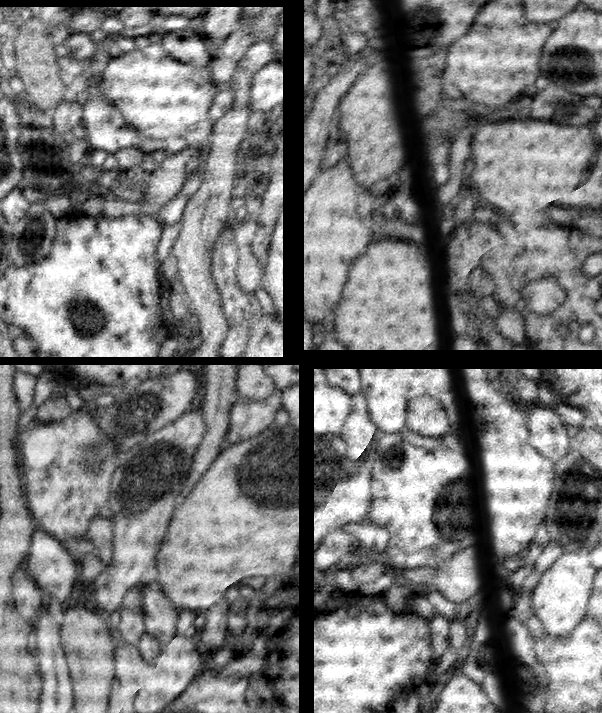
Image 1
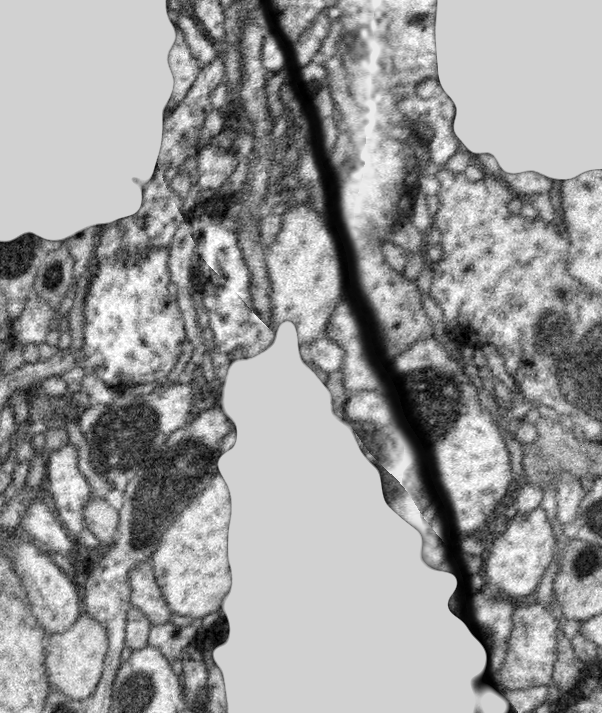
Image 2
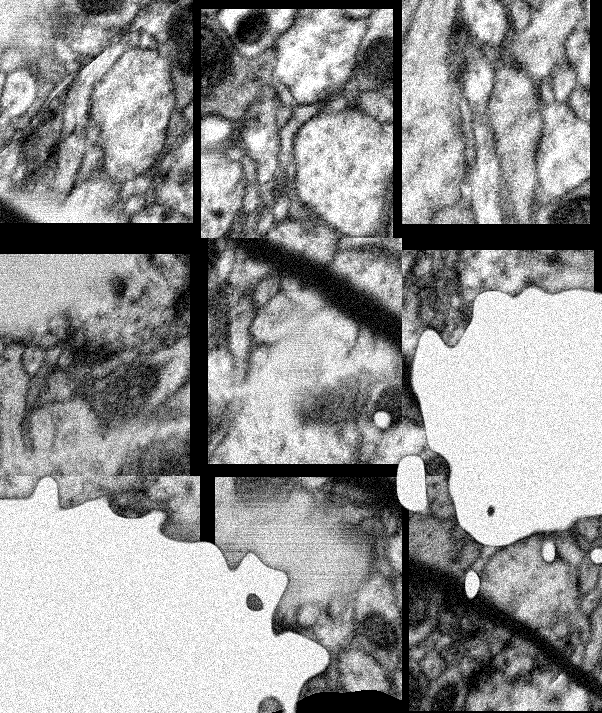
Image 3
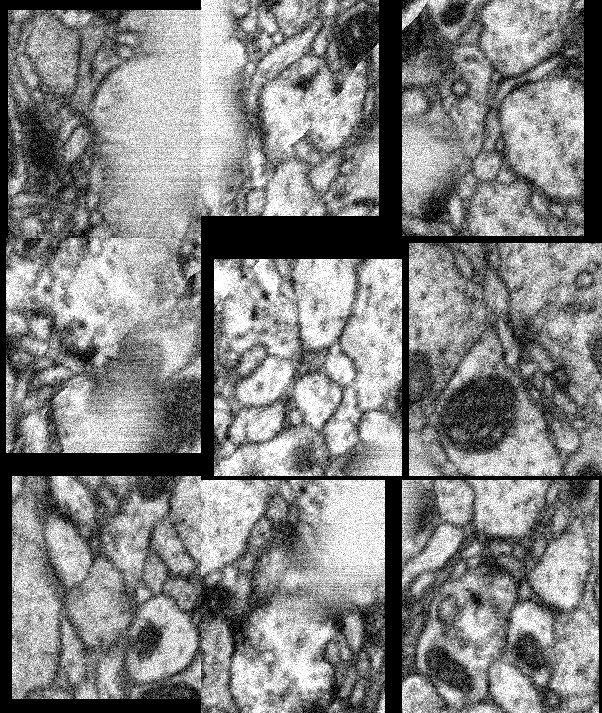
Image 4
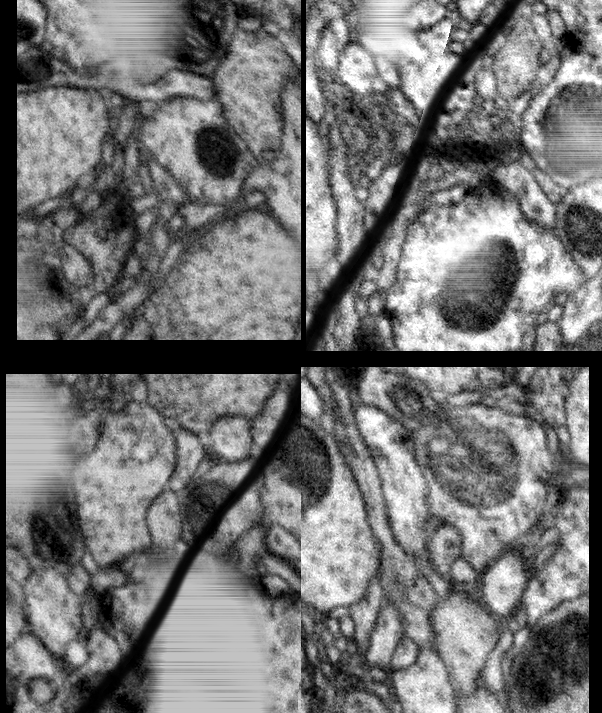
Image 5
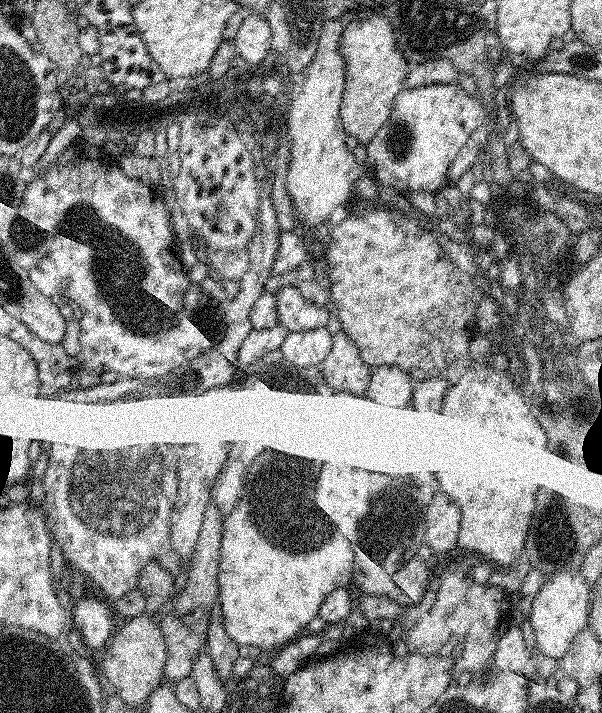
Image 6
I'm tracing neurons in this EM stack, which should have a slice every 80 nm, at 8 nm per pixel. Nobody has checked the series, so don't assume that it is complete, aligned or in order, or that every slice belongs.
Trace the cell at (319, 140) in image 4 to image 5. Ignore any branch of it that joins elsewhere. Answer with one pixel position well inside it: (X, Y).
(246, 85)

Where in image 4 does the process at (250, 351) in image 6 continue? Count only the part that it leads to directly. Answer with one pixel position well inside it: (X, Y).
(252, 425)

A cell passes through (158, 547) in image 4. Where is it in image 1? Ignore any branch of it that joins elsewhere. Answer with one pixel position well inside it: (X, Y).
(160, 615)

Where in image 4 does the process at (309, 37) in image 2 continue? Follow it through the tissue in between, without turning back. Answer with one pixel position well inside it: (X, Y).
(280, 57)

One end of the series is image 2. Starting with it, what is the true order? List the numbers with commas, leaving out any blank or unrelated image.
2, 4, 3, 1, 5, 6

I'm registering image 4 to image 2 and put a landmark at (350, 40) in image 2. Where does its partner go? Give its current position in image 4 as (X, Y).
(341, 32)

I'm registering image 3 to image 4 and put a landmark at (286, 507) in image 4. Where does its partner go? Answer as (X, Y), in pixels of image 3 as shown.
(124, 486)

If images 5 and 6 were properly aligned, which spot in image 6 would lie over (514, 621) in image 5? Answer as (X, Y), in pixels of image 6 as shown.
(79, 651)

